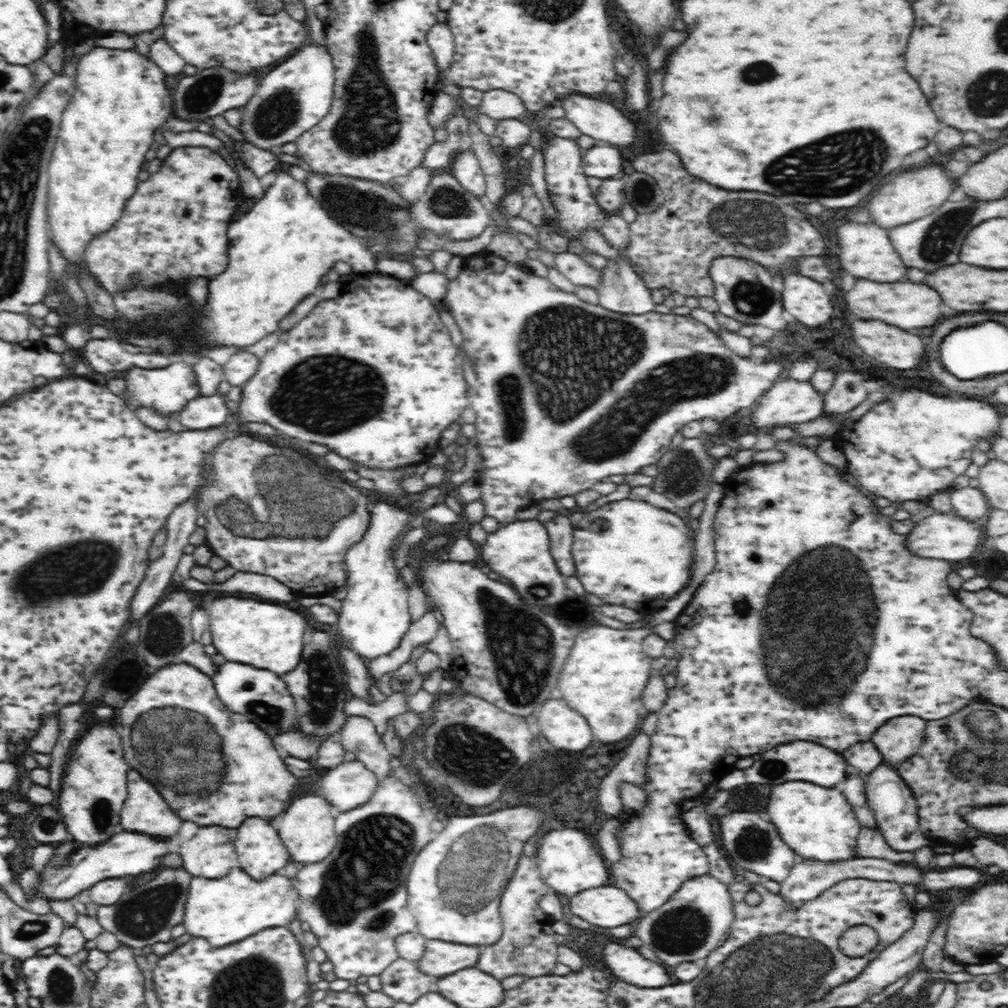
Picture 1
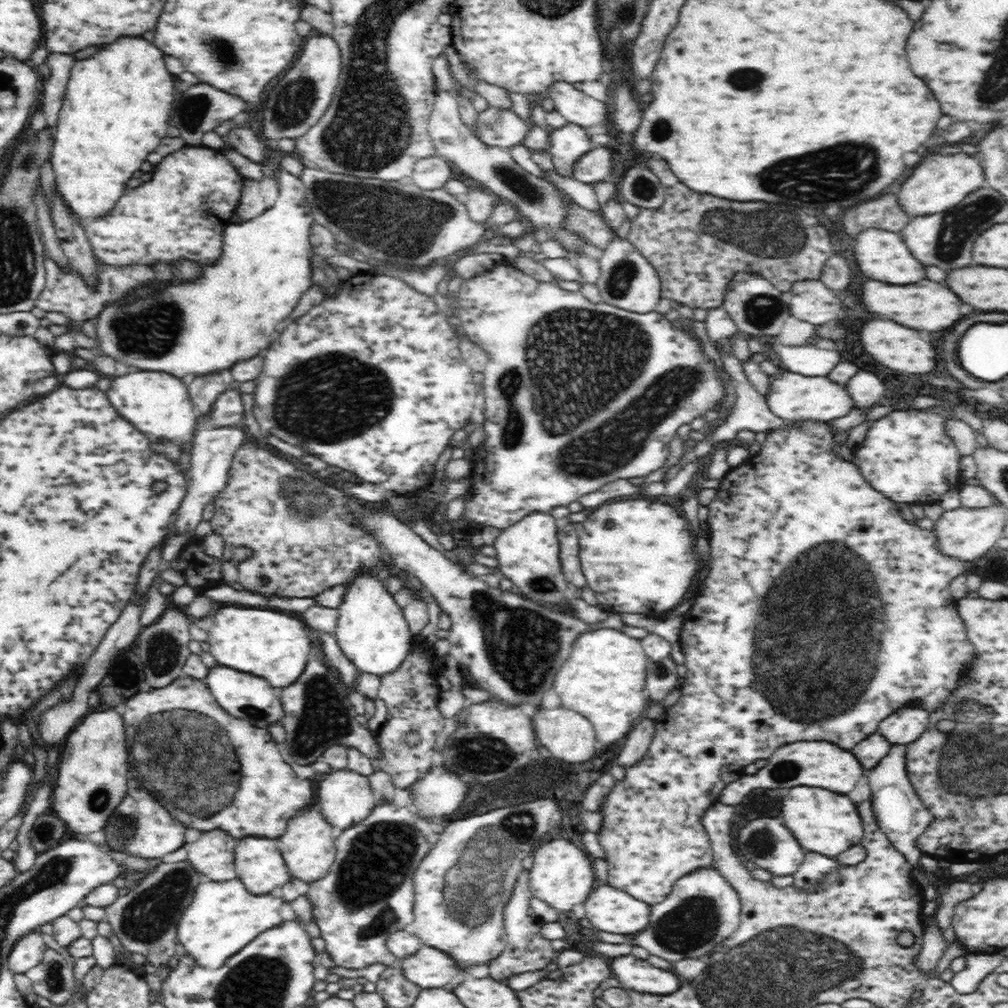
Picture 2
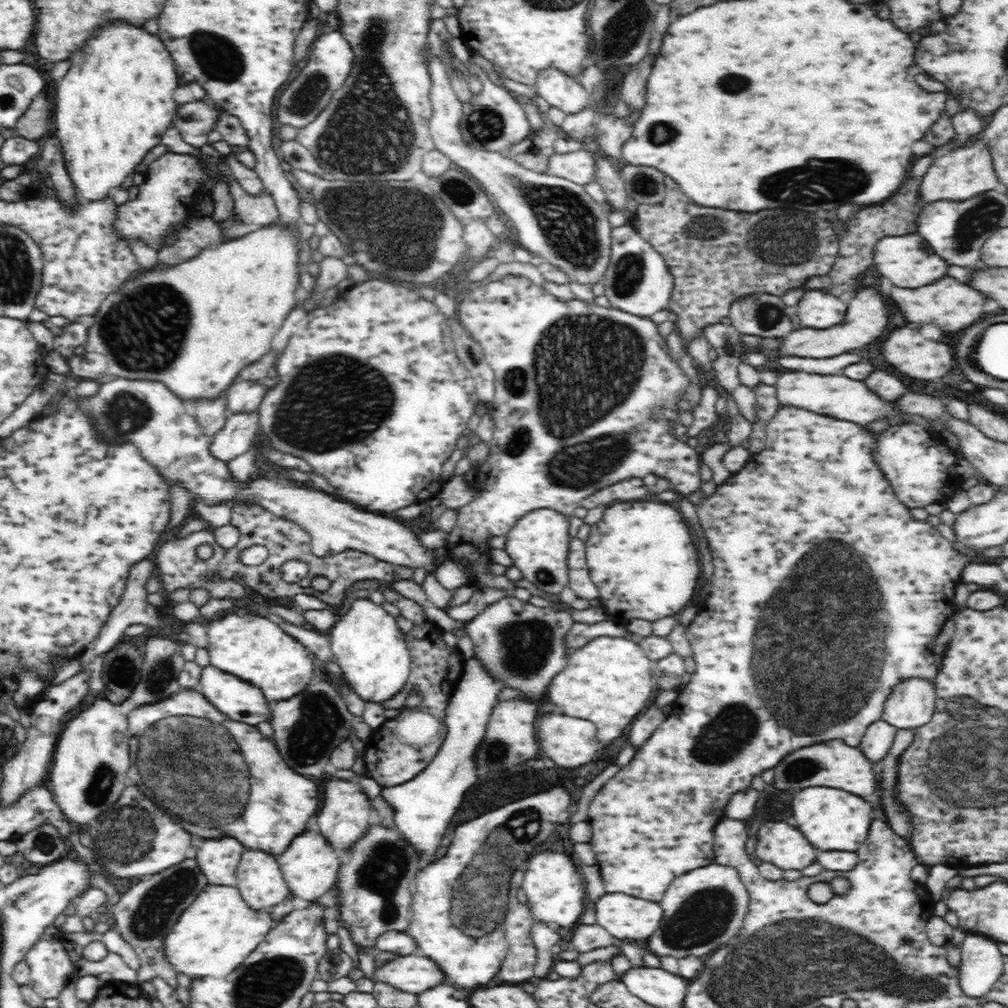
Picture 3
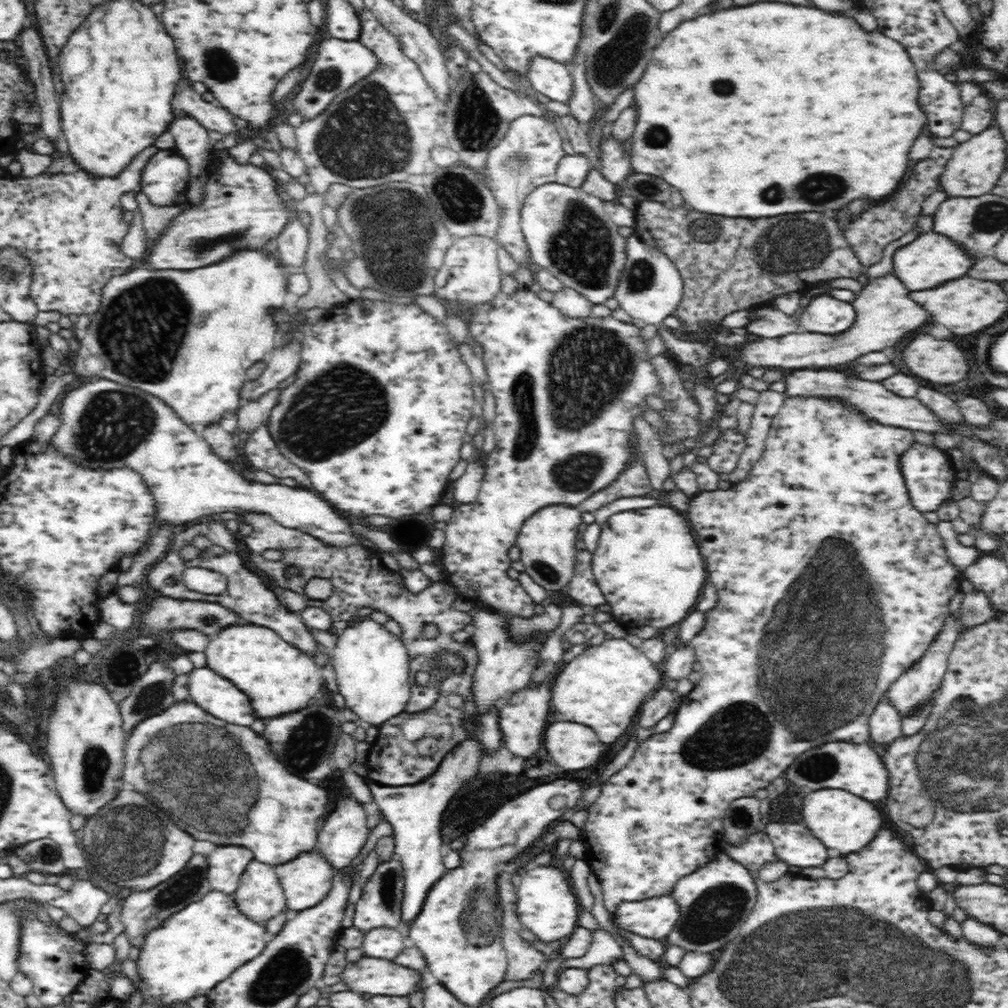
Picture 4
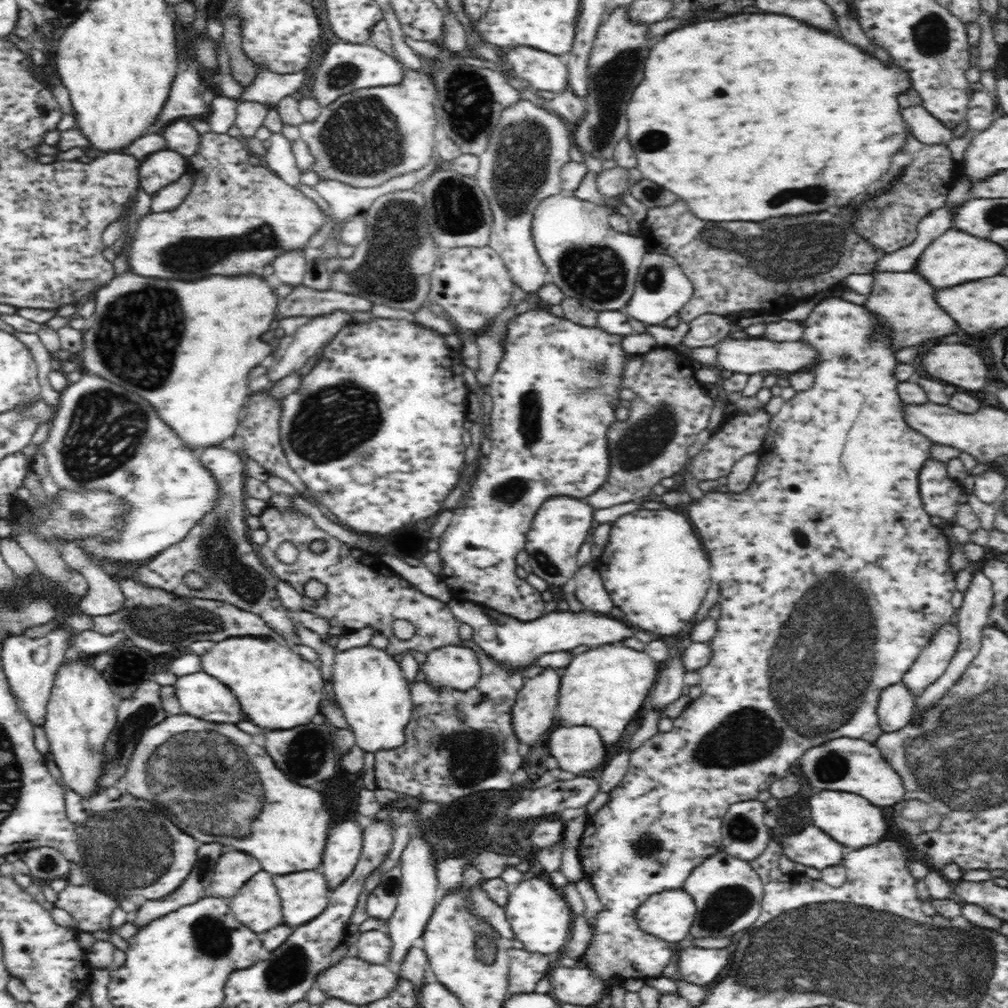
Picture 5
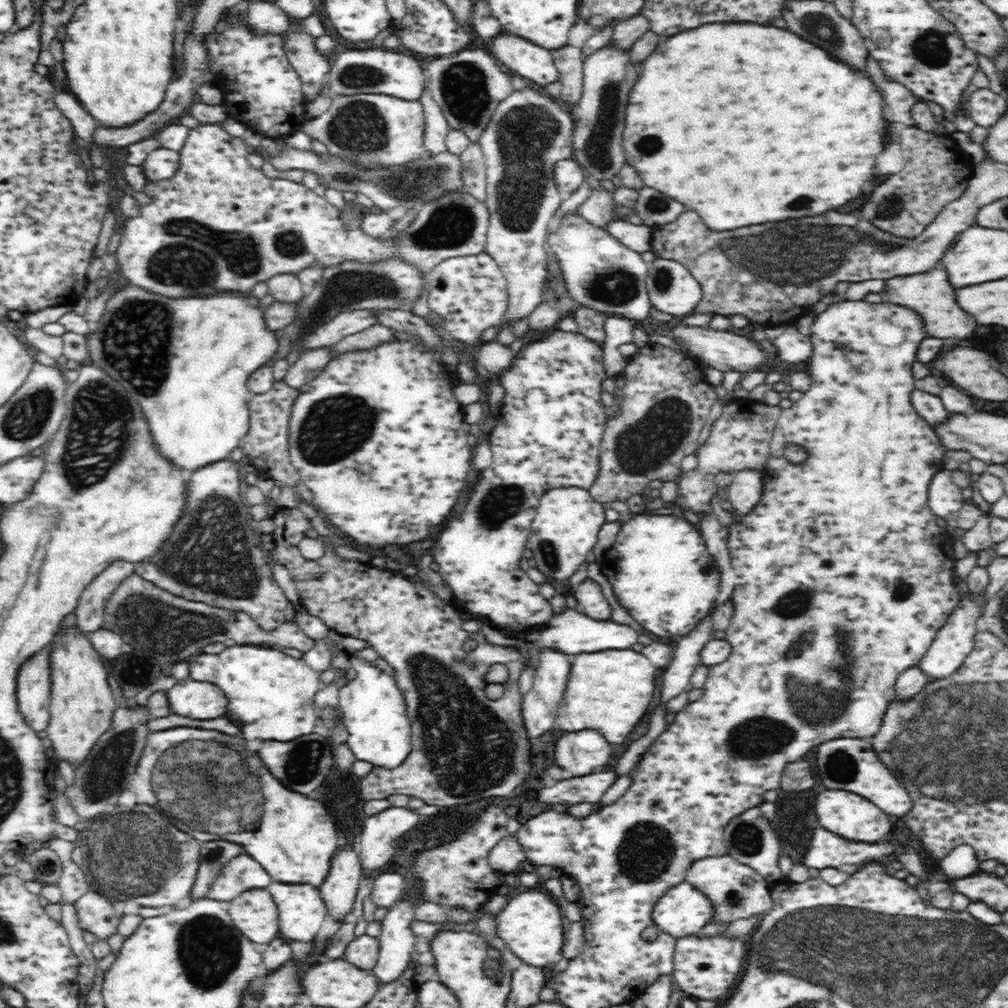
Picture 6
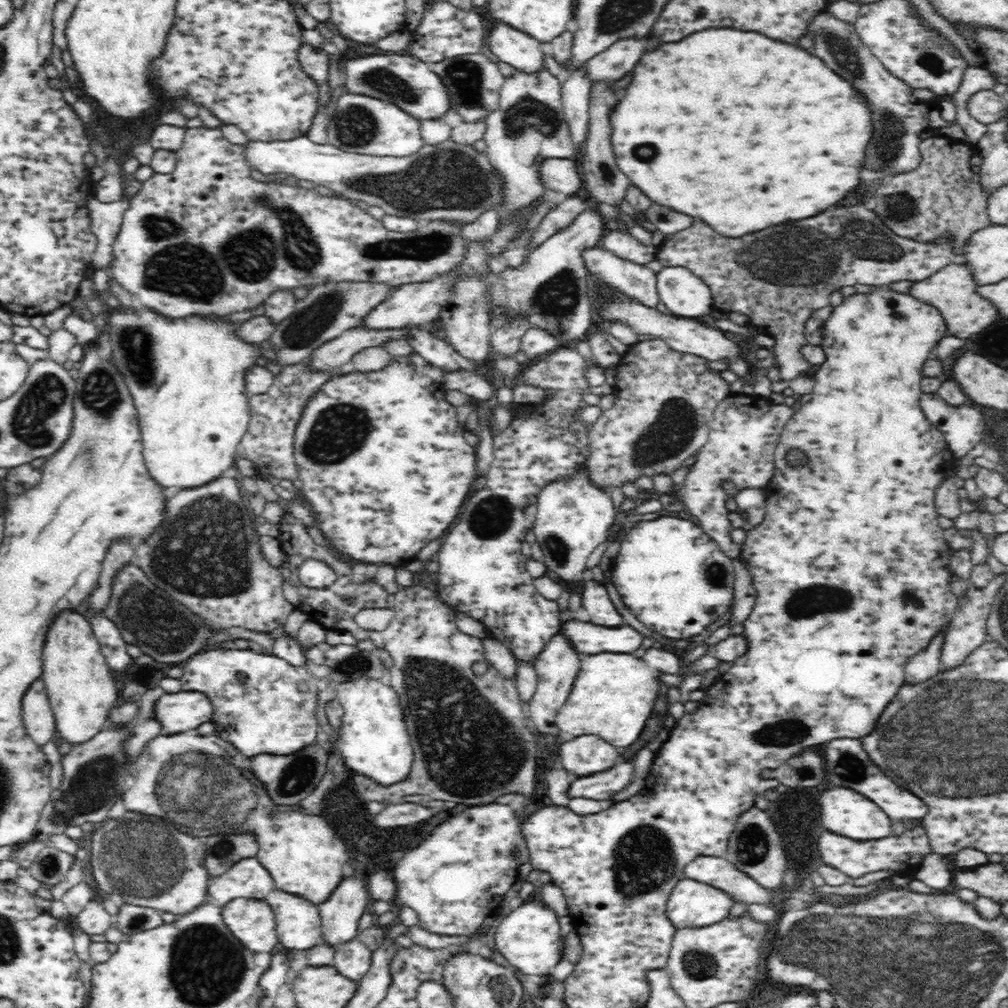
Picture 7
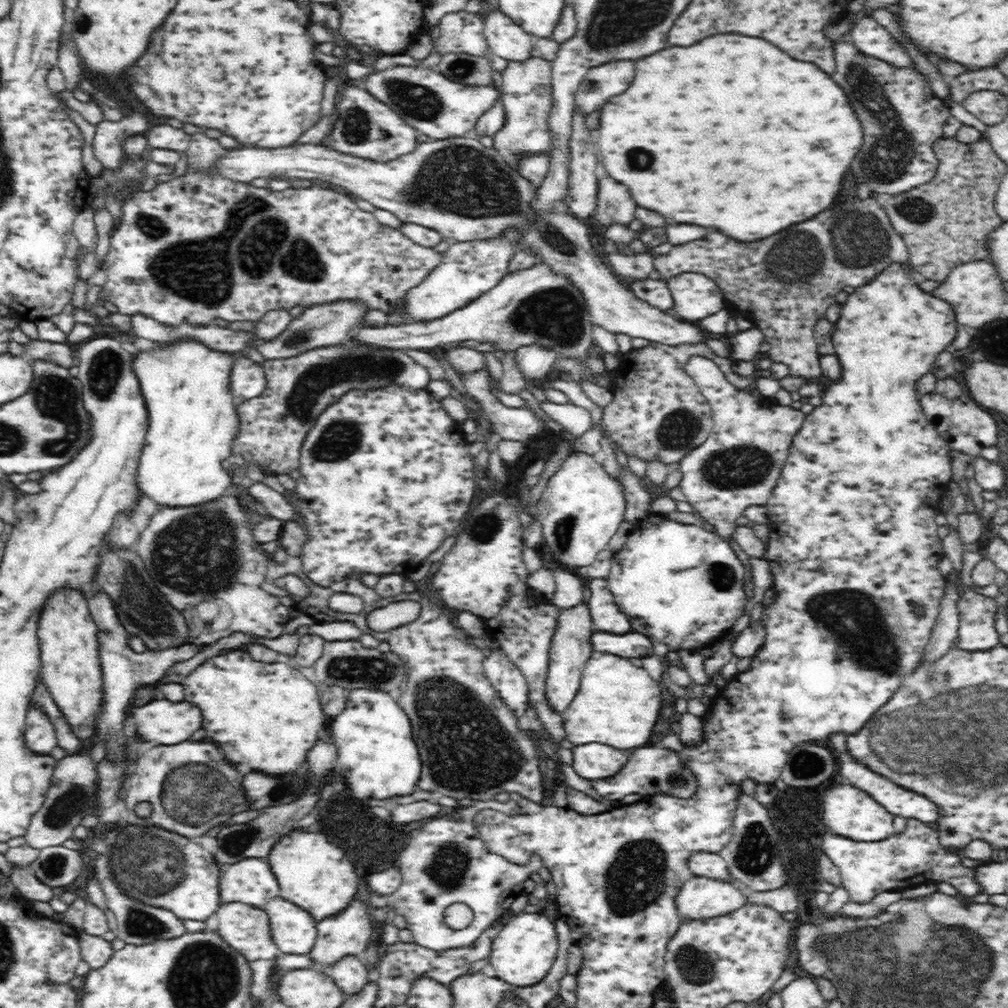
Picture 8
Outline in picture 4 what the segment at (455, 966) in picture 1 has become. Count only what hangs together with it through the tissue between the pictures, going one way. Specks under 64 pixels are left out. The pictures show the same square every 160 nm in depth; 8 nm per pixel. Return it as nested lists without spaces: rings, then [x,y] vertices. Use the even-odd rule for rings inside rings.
[[[362,956],[357,962],[344,965],[340,980],[356,994],[404,996],[416,989],[419,976],[393,961]]]

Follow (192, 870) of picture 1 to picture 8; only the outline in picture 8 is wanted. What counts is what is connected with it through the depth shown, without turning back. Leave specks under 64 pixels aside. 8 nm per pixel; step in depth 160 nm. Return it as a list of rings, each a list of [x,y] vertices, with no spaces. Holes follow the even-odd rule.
[[[246,858],[221,872],[220,900],[240,902],[263,909],[269,900],[280,896],[280,886],[264,858]]]

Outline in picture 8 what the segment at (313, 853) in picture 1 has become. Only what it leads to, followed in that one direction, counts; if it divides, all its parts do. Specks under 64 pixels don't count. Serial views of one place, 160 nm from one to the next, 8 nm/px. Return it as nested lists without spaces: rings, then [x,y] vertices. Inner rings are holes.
[[[281,896],[269,900],[263,909],[269,916],[271,940],[280,954],[307,956],[312,951],[317,922],[309,912]]]

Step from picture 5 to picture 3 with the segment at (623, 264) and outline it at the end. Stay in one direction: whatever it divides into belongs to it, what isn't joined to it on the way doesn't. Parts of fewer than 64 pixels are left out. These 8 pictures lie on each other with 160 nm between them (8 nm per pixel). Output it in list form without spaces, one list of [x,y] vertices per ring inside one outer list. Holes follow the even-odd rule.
[[[429,44],[427,50],[424,52],[424,61],[431,78],[433,108],[433,118],[429,125],[435,148],[447,154],[461,170],[468,171],[482,184],[498,211],[506,214],[505,220],[514,224],[519,246],[528,250],[534,259],[552,264],[568,277],[570,284],[581,284],[584,287],[603,284],[604,274],[612,258],[613,228],[604,202],[594,200],[585,185],[574,184],[571,180],[557,176],[526,171],[505,159],[500,151],[468,148],[457,128],[462,116],[461,100],[453,89],[448,61],[434,54]]]

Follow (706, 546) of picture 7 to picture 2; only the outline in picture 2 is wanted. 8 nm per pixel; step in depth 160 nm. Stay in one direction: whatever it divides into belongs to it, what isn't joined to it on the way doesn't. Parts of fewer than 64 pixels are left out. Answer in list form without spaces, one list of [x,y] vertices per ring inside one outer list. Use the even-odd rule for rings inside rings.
[[[626,500],[614,504],[602,504],[596,512],[588,511],[588,520],[576,524],[580,545],[580,562],[588,586],[596,592],[600,606],[608,613],[646,614],[672,610],[682,604],[688,594],[694,576],[698,572],[698,560],[692,552],[692,536],[686,528],[686,520],[668,504],[656,504],[648,500]]]

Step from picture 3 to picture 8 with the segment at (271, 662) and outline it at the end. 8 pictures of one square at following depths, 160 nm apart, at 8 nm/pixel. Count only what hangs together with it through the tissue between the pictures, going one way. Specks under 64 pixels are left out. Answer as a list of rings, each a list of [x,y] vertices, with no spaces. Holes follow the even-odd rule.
[[[226,651],[198,666],[190,676],[184,678],[181,685],[186,702],[200,710],[202,726],[208,732],[208,738],[224,752],[224,760],[234,770],[246,766],[252,772],[261,772],[273,779],[292,776],[300,770],[306,753],[319,739],[320,733],[328,729],[316,685],[287,660],[264,664],[256,662],[247,651]]]

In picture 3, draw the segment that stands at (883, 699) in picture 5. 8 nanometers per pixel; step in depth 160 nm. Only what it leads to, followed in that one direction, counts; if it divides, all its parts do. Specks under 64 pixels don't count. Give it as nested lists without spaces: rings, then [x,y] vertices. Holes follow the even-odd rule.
[[[880,718],[871,722],[858,747],[872,762],[878,762],[888,754],[899,728]]]

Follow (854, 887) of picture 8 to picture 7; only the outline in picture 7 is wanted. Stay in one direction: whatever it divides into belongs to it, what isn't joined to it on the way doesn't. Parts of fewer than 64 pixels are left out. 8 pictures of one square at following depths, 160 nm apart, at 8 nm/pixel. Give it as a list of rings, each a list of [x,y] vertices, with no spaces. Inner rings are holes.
[[[914,826],[906,830],[902,836],[888,836],[879,840],[848,840],[846,836],[836,836],[832,832],[826,832],[820,836],[820,852],[826,864],[832,864],[834,868],[844,872],[850,878],[862,878],[866,874],[876,872],[892,872],[893,875],[906,876],[910,880],[916,880],[928,854],[933,854],[930,847],[930,839],[922,826]]]

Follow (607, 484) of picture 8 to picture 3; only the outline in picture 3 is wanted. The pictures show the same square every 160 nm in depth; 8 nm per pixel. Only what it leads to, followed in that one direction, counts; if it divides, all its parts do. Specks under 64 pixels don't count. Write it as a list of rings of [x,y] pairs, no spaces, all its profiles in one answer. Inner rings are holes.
[[[538,509],[524,515],[507,534],[506,552],[522,576],[536,588],[557,598],[568,584],[568,554],[570,552],[569,515]]]

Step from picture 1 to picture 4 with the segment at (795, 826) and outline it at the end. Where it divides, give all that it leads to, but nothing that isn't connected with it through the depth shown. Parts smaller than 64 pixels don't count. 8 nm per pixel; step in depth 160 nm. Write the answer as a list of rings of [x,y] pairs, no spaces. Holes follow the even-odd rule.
[[[828,788],[808,794],[804,798],[804,820],[816,838],[820,838],[828,848],[842,854],[859,851],[876,839],[878,830],[882,830],[880,810],[874,804],[840,789]]]

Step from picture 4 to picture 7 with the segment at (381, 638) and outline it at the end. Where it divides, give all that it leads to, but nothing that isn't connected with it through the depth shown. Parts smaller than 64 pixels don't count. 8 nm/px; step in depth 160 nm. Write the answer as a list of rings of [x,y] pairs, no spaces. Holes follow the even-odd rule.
[[[360,678],[344,683],[340,679],[336,698],[343,706],[343,717],[332,747],[346,768],[384,788],[406,780],[414,764],[414,750],[397,692],[387,681]]]

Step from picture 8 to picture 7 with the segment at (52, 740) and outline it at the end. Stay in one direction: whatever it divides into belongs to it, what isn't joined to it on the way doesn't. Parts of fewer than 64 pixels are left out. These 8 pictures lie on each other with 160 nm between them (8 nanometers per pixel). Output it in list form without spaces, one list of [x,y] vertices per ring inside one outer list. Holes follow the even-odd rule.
[[[41,679],[30,687],[22,704],[22,720],[31,740],[41,747],[57,732],[56,721]]]

